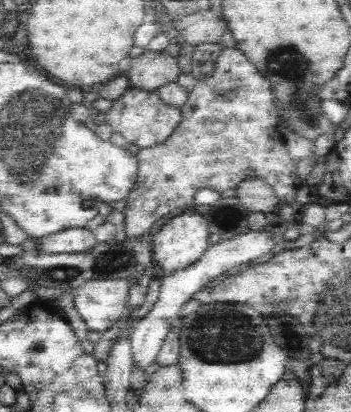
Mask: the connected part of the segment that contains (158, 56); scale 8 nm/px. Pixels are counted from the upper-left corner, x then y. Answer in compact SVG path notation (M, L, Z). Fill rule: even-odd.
M145 49L137 58L131 59L131 67L125 74L131 87L157 90L165 83L177 80L181 73L178 59L167 50Z

